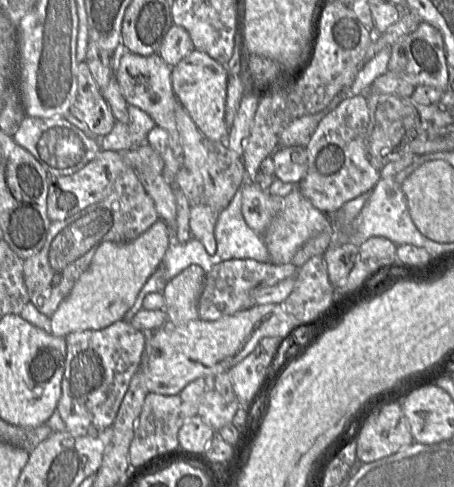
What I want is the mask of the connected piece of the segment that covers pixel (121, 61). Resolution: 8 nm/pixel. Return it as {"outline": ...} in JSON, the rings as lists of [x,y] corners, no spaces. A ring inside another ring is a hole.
{"outline":[[[122,48],[118,58],[112,62],[112,69],[128,105],[138,107],[146,112],[153,119],[155,125],[167,131],[173,154],[182,165],[184,152],[175,122],[174,111],[177,98],[172,88],[171,66],[160,57],[159,53],[142,56]]]}

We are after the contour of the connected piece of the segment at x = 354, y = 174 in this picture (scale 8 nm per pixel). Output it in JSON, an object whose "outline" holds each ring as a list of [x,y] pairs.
{"outline":[[[366,94],[348,96],[317,125],[305,146],[308,165],[298,188],[312,205],[335,214],[346,202],[370,192],[381,178],[365,154],[365,137],[370,123]]]}

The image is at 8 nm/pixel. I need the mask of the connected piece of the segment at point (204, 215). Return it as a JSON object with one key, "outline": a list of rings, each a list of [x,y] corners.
{"outline":[[[196,205],[190,209],[189,227],[193,238],[199,240],[209,254],[216,251],[214,228],[220,210],[208,205]]]}

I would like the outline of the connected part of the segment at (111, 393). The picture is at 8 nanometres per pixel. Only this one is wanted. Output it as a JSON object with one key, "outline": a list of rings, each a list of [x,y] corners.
{"outline":[[[119,320],[101,330],[75,331],[64,338],[65,369],[56,410],[67,432],[76,436],[96,436],[99,431],[112,427],[130,380],[139,369],[145,333]]]}

